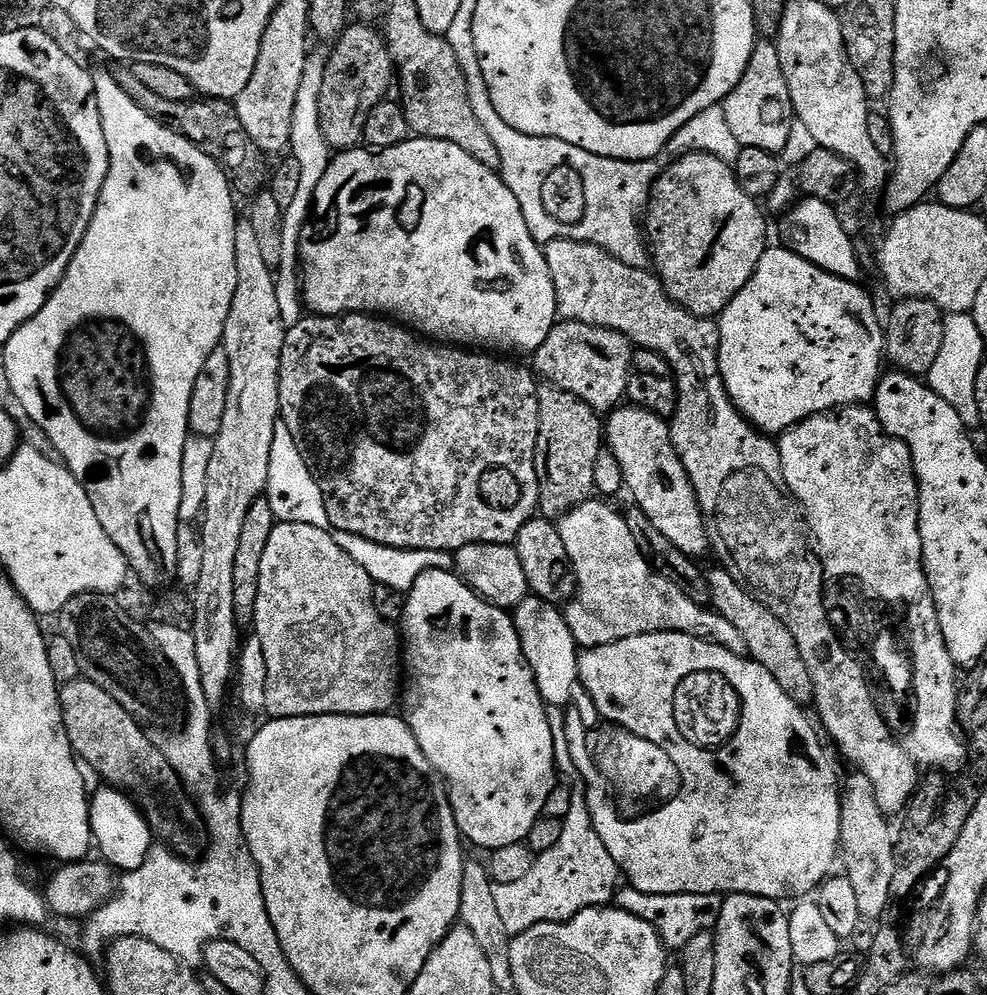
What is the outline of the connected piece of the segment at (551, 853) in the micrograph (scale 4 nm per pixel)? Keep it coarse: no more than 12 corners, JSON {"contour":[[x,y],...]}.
{"contour":[[571,785],[562,838],[492,889],[510,934],[613,903],[622,873]]}

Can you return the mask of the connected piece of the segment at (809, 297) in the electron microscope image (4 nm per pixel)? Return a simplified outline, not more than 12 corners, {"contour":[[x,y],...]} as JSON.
{"contour":[[769,247],[718,317],[724,388],[783,434],[875,397],[859,283]]}

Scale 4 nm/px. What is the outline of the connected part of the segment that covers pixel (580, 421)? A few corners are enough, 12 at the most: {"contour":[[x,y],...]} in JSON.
{"contour":[[540,388],[538,512],[553,522],[597,495],[601,417]]}

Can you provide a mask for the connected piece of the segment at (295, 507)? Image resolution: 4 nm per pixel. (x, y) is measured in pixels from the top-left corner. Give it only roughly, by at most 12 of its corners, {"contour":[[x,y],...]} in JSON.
{"contour":[[274,426],[266,496],[281,524],[332,528],[306,458]]}

